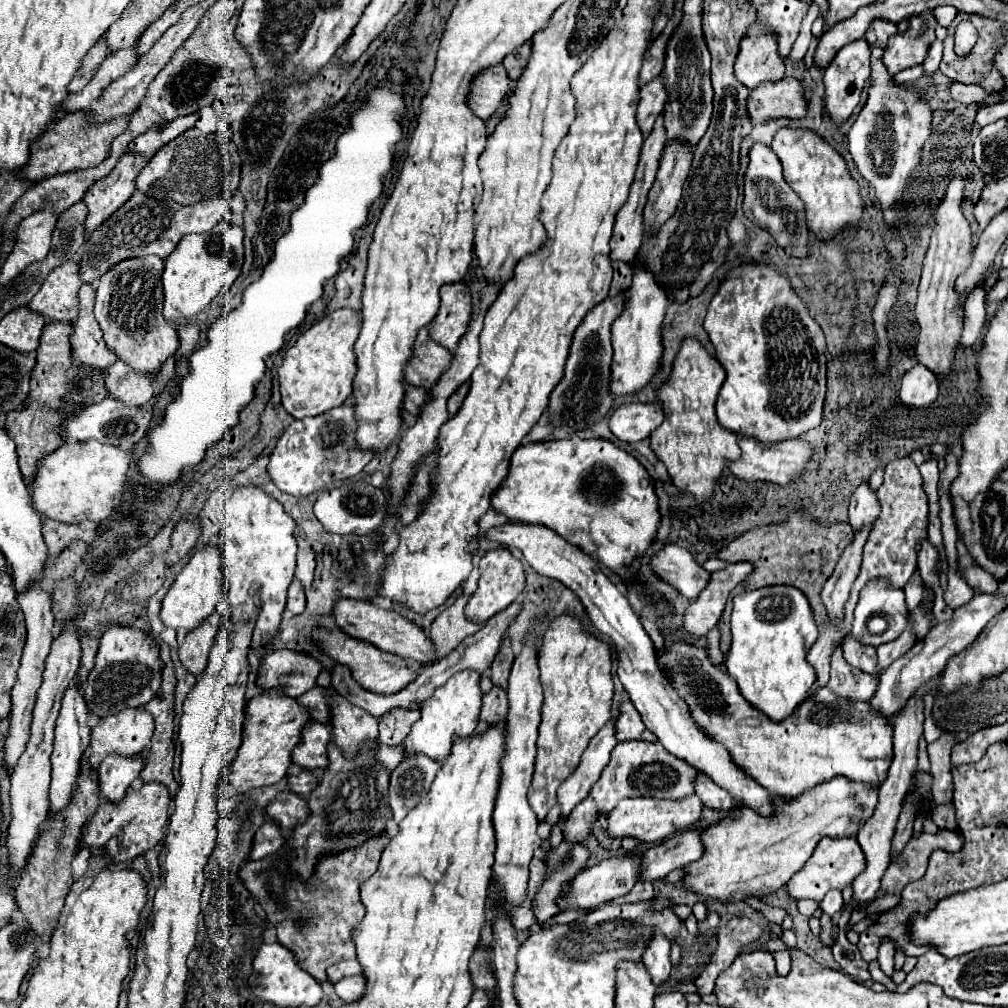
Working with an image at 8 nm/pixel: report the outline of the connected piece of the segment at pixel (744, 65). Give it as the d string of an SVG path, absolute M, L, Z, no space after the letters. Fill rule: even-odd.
M758 20L742 38L740 54L736 58L736 76L744 86L754 90L766 80L780 80L786 72L786 58L778 56L778 42L774 32L766 32Z

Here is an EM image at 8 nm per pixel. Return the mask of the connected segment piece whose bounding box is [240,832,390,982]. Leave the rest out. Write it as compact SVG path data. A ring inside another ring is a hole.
M382 832L382 836L366 840L362 848L350 848L348 852L338 852L338 856L320 856L308 880L290 880L286 876L286 872L290 872L290 860L294 858L294 852L284 856L272 854L264 860L248 862L240 870L244 886L260 902L268 914L268 922L276 928L278 942L290 948L302 962L302 968L308 970L318 982L328 980L326 968L330 964L356 958L356 948L350 932L354 930L354 924L362 920L366 910L360 900L360 886L378 868L380 854L388 840L388 834Z

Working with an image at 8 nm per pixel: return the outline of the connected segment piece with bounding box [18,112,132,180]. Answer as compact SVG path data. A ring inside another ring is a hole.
M68 112L54 126L50 126L44 136L40 136L36 142L32 142L30 162L26 164L26 168L22 172L18 172L18 176L26 178L26 180L42 180L42 178L48 178L54 174L72 172L72 170L90 168L94 164L100 164L102 160L106 160L106 156L110 156L110 144L114 142L114 138L118 138L118 134L126 132L126 128L130 124L130 116L132 114L116 116L116 118L110 118L102 124L98 124L98 122L94 122L92 112Z

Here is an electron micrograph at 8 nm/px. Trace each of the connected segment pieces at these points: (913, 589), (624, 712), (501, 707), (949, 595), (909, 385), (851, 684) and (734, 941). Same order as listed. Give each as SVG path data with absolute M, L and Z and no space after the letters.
M914 574L906 584L906 606L908 610L914 610L918 604L920 604L920 576Z
M622 702L620 704L620 716L616 722L616 740L618 742L626 742L626 740L646 740L646 742L654 742L654 734L642 724L642 718L638 716L638 710L634 708L634 704Z
M494 686L490 692L486 692L482 696L482 712L480 718L488 724L492 724L494 720L502 720L506 718L506 710L508 710L508 694L502 686Z
M950 568L950 570L948 570L948 590L946 590L946 594L944 594L946 604L948 604L952 610L956 610L956 608L964 606L966 602L970 602L972 598L974 598L974 590L972 590L962 578L958 578L956 572Z
M916 364L902 376L900 400L910 408L930 406L938 396L936 376L922 364Z
M842 640L838 642L838 648L834 648L832 656L830 656L830 690L846 696L848 700L862 700L868 702L870 696L874 696L876 686L878 686L878 678L876 676L868 676L864 672L860 672L858 668L846 664L844 656L842 656Z
M734 918L728 922L726 928L720 928L718 930L718 948L710 956L710 962L702 968L702 972L696 980L698 994L700 996L710 994L714 990L714 980L718 978L718 974L732 964L732 960L738 956L738 952L744 944L756 940L758 936L760 936L760 926L746 918L744 920Z

